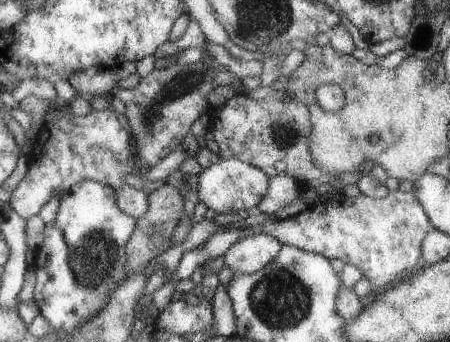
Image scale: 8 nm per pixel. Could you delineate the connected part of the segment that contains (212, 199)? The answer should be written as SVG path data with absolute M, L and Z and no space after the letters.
M220 158L215 164L204 168L198 175L196 192L200 202L218 214L247 210L259 206L270 189L271 176L256 166L239 159Z

